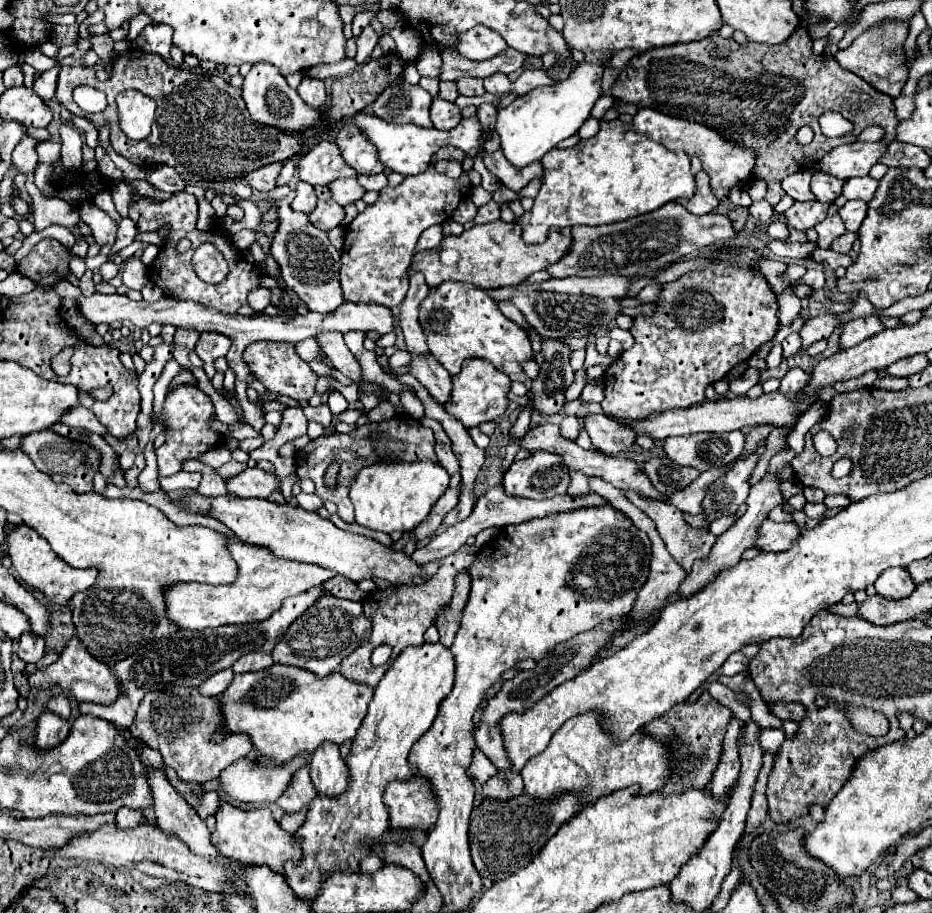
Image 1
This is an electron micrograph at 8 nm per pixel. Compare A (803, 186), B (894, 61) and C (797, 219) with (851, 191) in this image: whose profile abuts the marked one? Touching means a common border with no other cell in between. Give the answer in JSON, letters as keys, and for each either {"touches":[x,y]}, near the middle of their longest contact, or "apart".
{"A":"apart","B":"apart","C":"apart"}

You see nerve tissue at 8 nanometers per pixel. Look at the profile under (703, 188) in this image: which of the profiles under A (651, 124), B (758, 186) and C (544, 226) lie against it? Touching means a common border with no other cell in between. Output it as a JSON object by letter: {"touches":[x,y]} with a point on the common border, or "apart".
{"A":{"touches":[708,179]},"B":"apart","C":{"touches":[694,189]}}

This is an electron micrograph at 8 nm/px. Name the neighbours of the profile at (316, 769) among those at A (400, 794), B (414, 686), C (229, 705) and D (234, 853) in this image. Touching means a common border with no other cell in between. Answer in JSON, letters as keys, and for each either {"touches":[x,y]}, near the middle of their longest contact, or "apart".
{"A":"apart","B":{"touches":[346,786]},"C":{"touches":[323,743]},"D":"apart"}

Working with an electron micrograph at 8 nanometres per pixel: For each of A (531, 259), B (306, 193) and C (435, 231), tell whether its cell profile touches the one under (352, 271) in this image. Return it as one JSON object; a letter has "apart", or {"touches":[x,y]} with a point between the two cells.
{"A":{"touches":[409,265]},"B":"apart","C":{"touches":[422,232]}}

